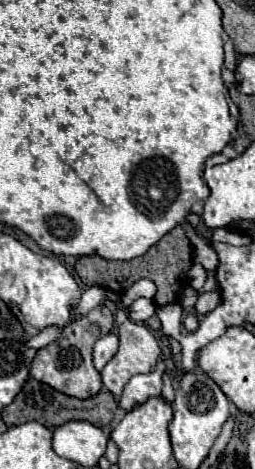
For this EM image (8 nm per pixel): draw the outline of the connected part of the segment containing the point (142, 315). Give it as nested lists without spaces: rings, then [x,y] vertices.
[[[137,299],[131,307],[129,307],[129,317],[135,321],[135,323],[143,323],[147,321],[153,313],[155,313],[157,305],[151,301],[151,299]]]

